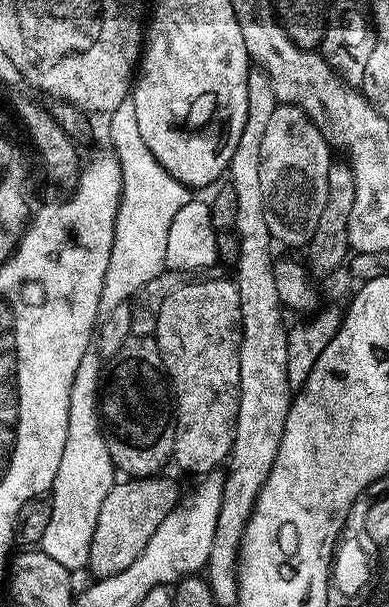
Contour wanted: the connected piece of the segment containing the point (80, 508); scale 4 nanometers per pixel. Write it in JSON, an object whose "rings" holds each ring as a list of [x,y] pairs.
{"rings":[[[90,350],[79,362],[75,378],[71,382],[71,398],[67,410],[67,442],[63,446],[63,458],[53,479],[51,489],[51,522],[39,545],[59,566],[70,570],[84,569],[89,562],[91,534],[95,534],[95,522],[99,518],[99,506],[113,489],[115,465],[107,450],[105,436],[99,419],[99,389],[102,385],[103,360]]]}

